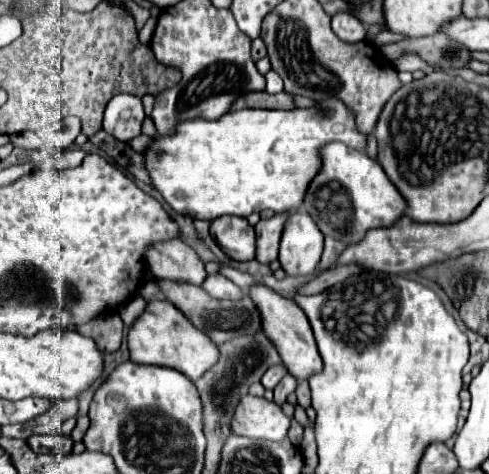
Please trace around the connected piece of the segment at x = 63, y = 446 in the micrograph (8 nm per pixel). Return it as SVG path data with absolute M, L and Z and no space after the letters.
M31 435L27 445L35 449L35 453L69 455L73 451L73 439L67 435Z

